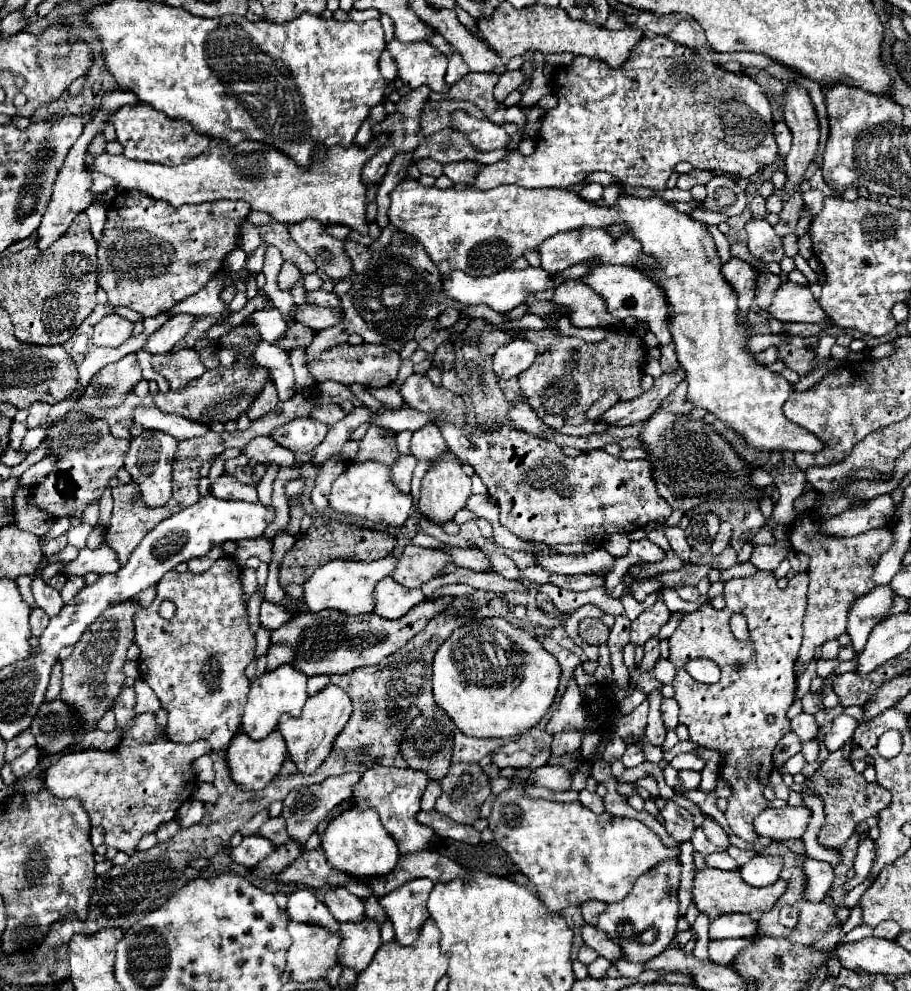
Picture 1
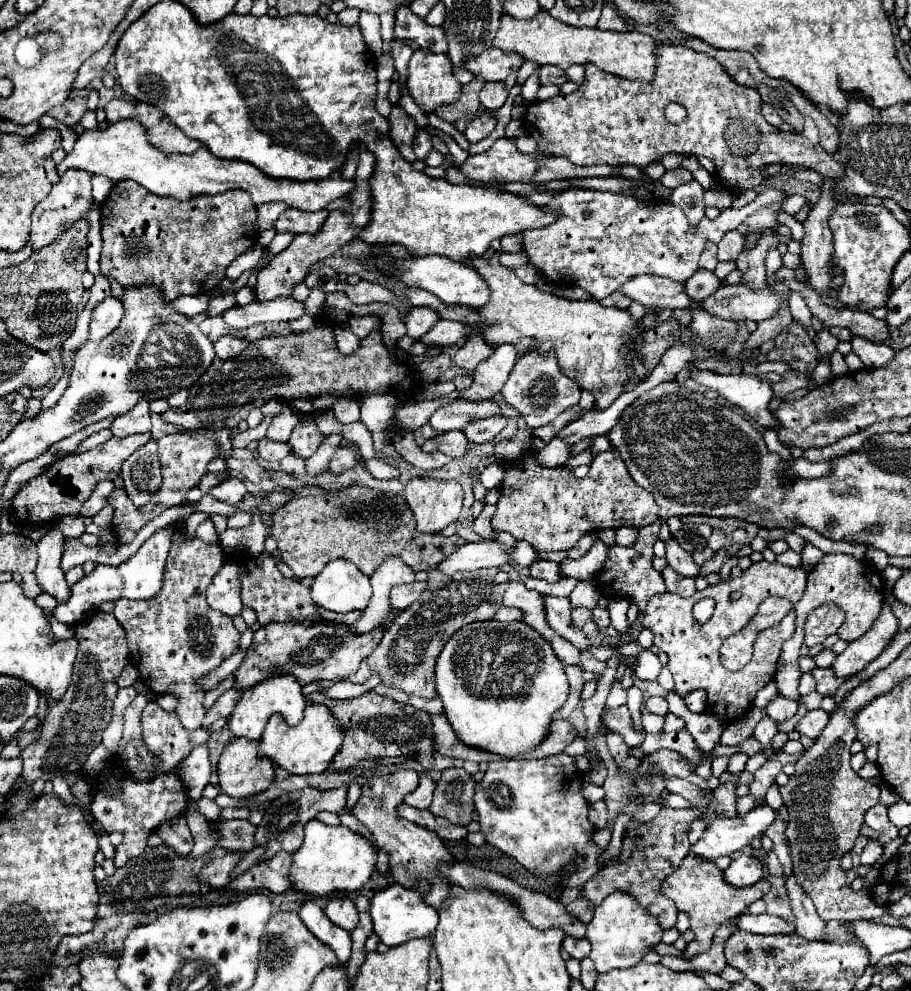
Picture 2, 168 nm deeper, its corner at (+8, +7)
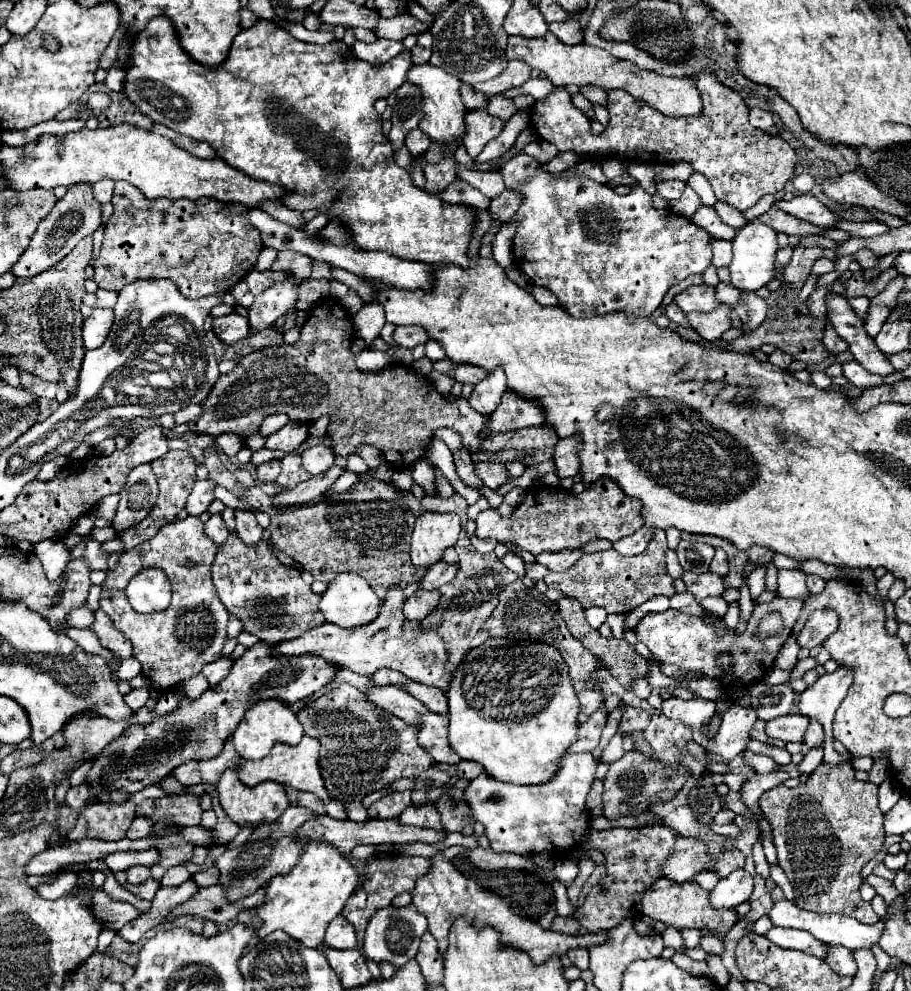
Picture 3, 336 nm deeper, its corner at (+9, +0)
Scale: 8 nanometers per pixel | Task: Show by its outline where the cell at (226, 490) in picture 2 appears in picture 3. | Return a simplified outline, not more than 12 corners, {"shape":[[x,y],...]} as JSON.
{"shape":[[236,509],[236,533],[246,545],[260,541],[254,513]]}

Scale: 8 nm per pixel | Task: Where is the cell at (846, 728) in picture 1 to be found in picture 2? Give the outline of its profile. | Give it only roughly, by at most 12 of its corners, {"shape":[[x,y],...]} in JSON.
{"shape":[[807,710],[795,724],[799,734],[815,740],[823,732],[829,714]]}

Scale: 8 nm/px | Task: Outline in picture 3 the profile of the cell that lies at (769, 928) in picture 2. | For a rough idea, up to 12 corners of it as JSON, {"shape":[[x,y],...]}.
{"shape":[[770,927],[766,937],[778,947],[820,959],[826,945],[808,931]]}

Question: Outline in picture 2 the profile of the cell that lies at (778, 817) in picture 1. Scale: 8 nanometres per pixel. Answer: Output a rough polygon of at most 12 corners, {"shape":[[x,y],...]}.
{"shape":[[761,804],[745,816],[717,818],[691,852],[717,860],[745,848],[775,820]]}

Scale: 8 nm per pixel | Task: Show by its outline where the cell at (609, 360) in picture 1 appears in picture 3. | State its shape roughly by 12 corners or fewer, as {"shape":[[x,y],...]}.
{"shape":[[506,391],[484,435],[538,427],[546,411],[536,399]]}

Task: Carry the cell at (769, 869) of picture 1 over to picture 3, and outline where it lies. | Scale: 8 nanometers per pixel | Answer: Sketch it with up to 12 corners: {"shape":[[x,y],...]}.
{"shape":[[736,869],[710,891],[710,905],[738,907],[750,899],[752,875]]}

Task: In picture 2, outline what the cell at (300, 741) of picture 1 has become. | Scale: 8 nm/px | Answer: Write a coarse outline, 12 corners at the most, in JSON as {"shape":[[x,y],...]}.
{"shape":[[321,704],[299,726],[273,716],[259,744],[289,774],[321,774],[343,742]]}

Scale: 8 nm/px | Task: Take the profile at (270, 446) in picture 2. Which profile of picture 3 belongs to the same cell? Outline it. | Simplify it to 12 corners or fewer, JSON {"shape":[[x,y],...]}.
{"shape":[[278,459],[256,467],[258,481],[276,481],[282,465]]}

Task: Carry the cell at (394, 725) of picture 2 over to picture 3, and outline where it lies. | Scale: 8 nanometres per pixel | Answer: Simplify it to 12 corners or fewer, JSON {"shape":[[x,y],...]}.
{"shape":[[352,685],[298,711],[330,797],[360,801],[434,763]]}

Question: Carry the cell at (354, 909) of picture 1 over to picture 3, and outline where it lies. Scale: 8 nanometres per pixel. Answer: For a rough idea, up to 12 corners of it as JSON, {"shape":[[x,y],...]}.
{"shape":[[342,915],[328,925],[324,943],[356,949],[356,931]]}

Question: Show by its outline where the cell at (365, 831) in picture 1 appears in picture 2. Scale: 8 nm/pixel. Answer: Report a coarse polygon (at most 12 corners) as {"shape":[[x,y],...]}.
{"shape":[[305,824],[287,878],[331,898],[371,878],[377,852],[347,826]]}

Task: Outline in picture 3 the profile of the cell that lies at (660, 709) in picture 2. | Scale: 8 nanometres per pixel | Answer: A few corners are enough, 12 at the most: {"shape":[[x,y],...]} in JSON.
{"shape":[[626,707],[620,733],[644,731],[650,711]]}

